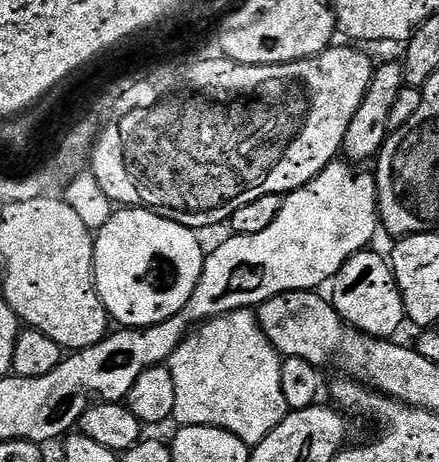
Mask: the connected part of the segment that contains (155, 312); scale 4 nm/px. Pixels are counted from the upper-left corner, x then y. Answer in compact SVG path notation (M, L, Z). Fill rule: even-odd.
M125 206L120 210L114 211L107 224L95 232L93 242L93 277L95 278L95 286L97 287L99 298L103 302L103 306L116 323L118 320L118 325L121 328L150 328L156 324L163 323L165 320L169 320L175 314L179 314L183 310L183 306L187 306L191 294L195 294L195 286L199 286L199 278L205 269L207 252L206 249L201 249L201 244L197 241L197 236L198 233L194 229L183 226L174 220L163 218L154 209L142 208L140 206Z

